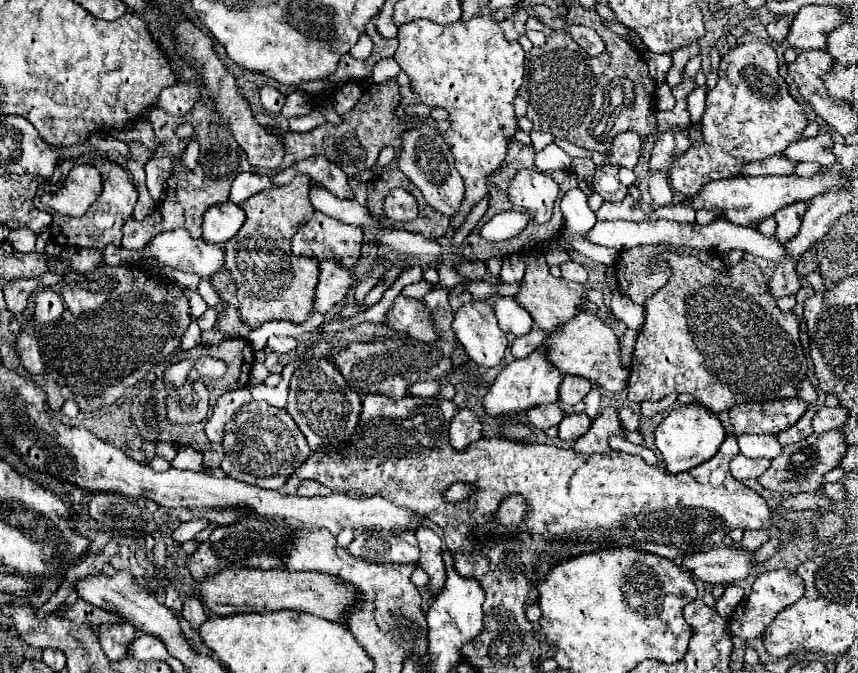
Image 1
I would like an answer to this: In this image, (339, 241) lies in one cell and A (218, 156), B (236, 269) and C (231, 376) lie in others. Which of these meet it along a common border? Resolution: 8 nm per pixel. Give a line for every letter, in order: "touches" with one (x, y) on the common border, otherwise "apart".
A: apart
B: touches (293, 235)
C: apart

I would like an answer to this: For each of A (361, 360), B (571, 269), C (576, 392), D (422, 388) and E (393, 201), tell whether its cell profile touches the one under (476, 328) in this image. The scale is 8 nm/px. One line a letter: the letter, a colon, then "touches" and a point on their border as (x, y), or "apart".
A: touches (453, 330)
B: apart
C: apart
D: apart
E: apart

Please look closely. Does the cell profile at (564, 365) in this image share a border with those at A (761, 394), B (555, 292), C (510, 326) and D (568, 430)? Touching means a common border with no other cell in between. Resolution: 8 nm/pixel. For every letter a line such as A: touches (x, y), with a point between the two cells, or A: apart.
A: touches (627, 378)
B: touches (573, 316)
C: apart
D: apart

